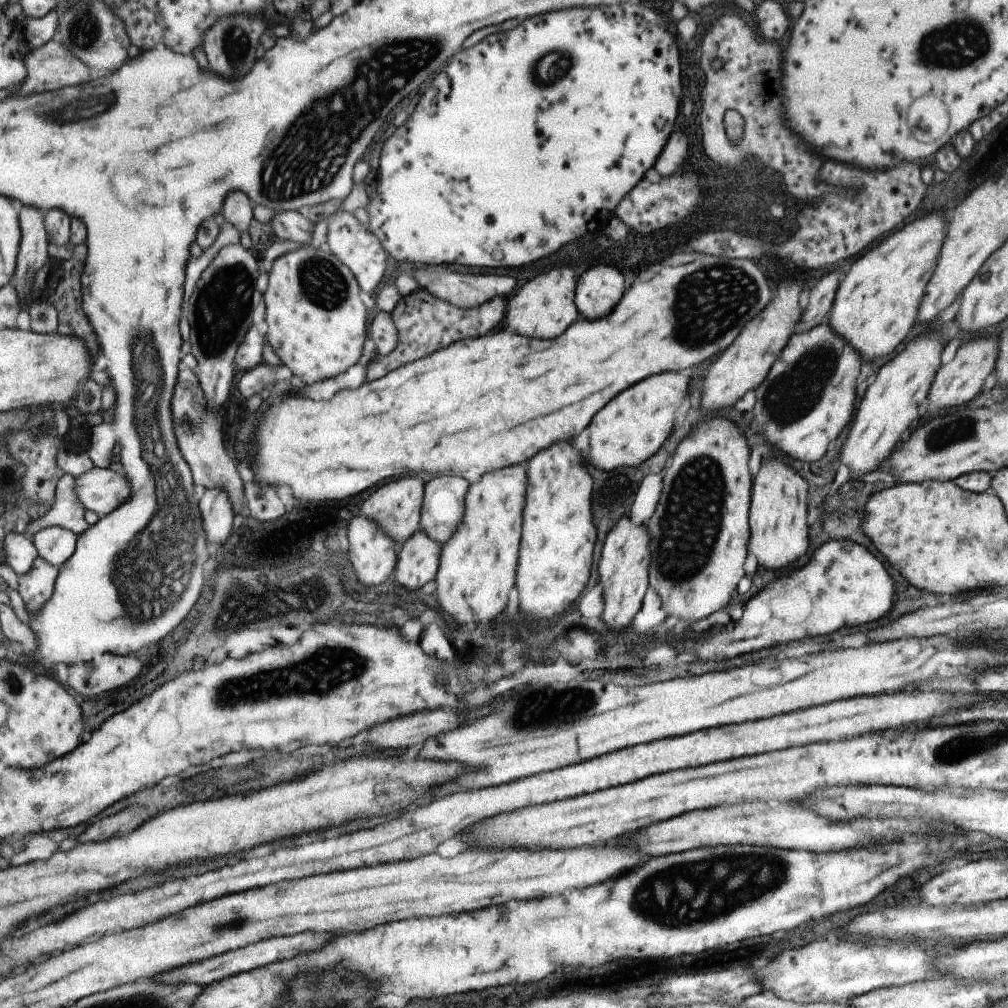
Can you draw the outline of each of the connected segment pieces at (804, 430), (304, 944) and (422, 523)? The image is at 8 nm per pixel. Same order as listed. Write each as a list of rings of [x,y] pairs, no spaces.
[[[821,322],[803,334],[793,334],[763,382],[755,389],[757,400],[753,418],[757,422],[757,430],[761,432],[763,438],[773,442],[775,448],[789,454],[791,458],[805,462],[821,458],[829,442],[833,442],[839,436],[839,432],[849,424],[853,416],[853,398],[855,398],[853,386],[859,368],[861,368],[859,354],[841,336],[837,336],[827,322]]]
[[[303,932],[303,934],[297,934],[297,936],[263,939],[259,942],[244,946],[241,950],[235,949],[228,953],[201,961],[200,963],[182,966],[168,973],[162,973],[153,979],[160,983],[186,983],[187,981],[191,981],[192,983],[210,985],[211,983],[225,980],[241,971],[262,967],[265,966],[265,964],[269,964],[269,962],[277,962],[277,960],[281,960],[281,958],[293,958],[293,956],[297,956],[297,954],[317,950],[317,948],[321,948],[321,944],[325,944],[327,938],[329,938],[329,936],[319,938],[319,936],[313,936],[311,932]]]
[[[435,476],[424,484],[424,493],[420,508],[418,528],[427,533],[434,541],[440,544],[440,548],[451,536],[454,528],[460,523],[464,511],[464,498],[469,482],[465,476]]]

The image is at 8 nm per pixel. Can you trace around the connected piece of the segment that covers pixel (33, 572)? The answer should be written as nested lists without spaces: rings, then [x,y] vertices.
[[[39,556],[28,573],[17,576],[18,592],[33,615],[37,615],[52,599],[59,574],[58,567]]]

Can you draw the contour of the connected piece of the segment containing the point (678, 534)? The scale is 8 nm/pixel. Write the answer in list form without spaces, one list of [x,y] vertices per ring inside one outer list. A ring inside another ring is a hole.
[[[705,418],[677,444],[669,468],[663,476],[663,490],[657,508],[647,520],[649,524],[649,580],[661,596],[663,612],[693,622],[719,610],[731,596],[737,580],[743,576],[745,546],[749,540],[747,508],[749,508],[749,472],[747,472],[747,442],[737,424],[729,418]]]

